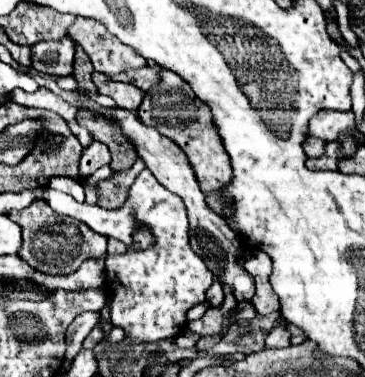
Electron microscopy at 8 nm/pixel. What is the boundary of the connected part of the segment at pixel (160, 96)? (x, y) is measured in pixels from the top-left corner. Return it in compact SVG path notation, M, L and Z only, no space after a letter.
M170 70L160 72L160 84L146 92L144 102L138 108L138 116L146 126L156 128L160 134L176 142L186 156L190 158L190 164L194 166L196 178L200 182L200 188L204 194L218 194L224 196L224 188L228 186L230 178L234 176L234 170L230 166L230 156L226 156L226 150L222 146L218 128L214 128L212 110L206 108L206 102L202 102L192 86L178 74Z

